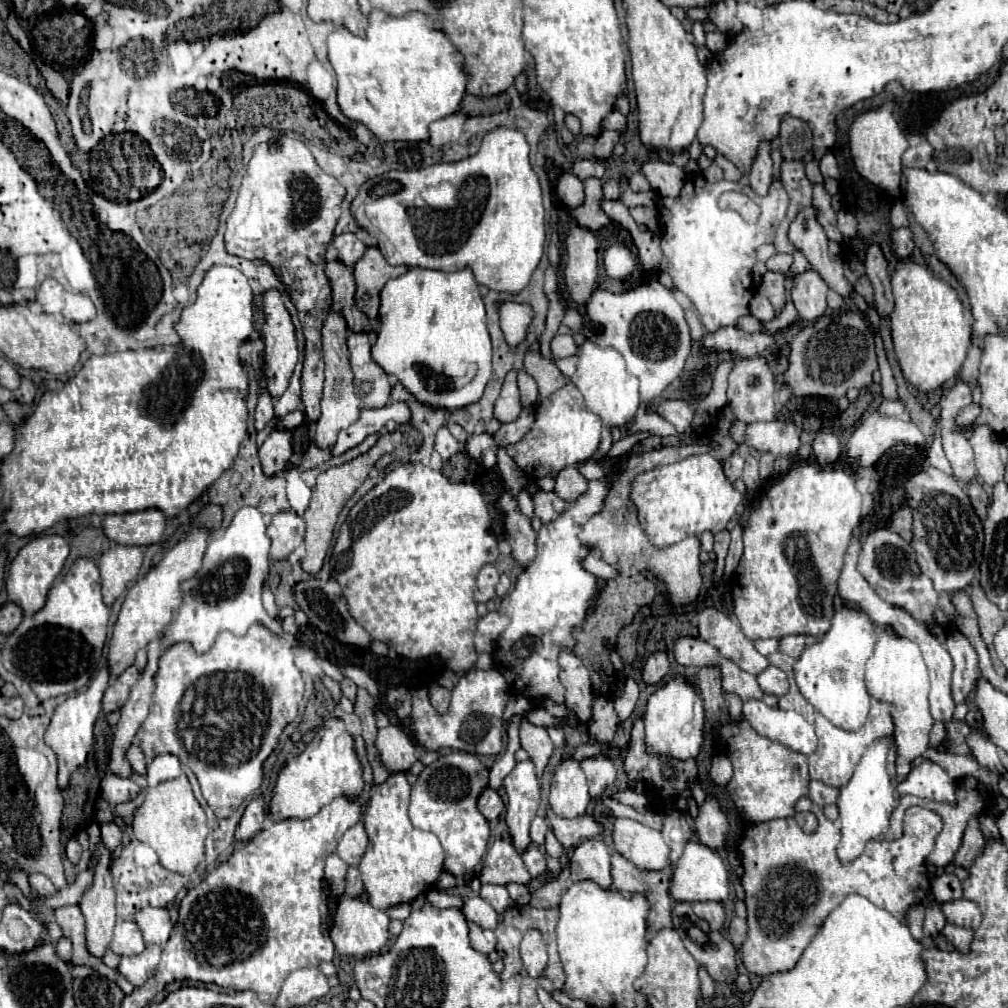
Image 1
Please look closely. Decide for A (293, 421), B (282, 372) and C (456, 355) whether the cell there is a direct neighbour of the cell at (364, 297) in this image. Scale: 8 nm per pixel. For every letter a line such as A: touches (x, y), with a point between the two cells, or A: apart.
A: apart
B: apart
C: touches (385, 285)

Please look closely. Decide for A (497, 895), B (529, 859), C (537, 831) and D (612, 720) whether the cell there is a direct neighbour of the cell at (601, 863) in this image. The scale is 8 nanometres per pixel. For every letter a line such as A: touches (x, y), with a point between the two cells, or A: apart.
A: apart
B: apart
C: apart
D: apart

